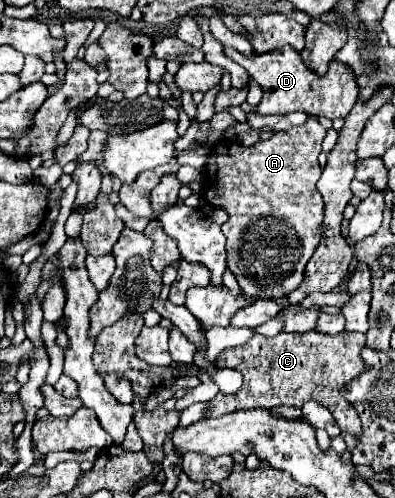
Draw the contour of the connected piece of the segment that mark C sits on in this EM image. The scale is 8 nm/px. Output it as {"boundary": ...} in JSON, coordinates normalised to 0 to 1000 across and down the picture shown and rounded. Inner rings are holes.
{"boundary":[[[797,663],[782,667],[711,667],[696,679],[671,679],[646,671],[625,691],[585,699],[554,711],[549,739],[595,739],[615,751],[615,775],[590,791],[549,791],[519,835],[559,835],[575,827],[630,823],[630,819],[701,819],[701,815],[752,815],[797,803],[833,819],[863,863],[878,863],[889,876],[904,876],[914,863],[914,843],[899,819],[863,795],[863,775],[894,763],[924,731],[914,727],[914,699],[924,695],[924,671],[909,667],[858,667],[848,675],[813,671]]]}

